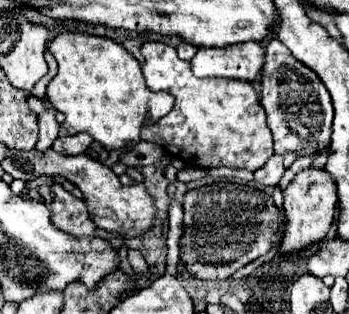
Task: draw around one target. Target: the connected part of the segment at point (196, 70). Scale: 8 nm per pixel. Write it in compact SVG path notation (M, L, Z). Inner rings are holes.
M254 41L232 45L232 47L220 47L220 49L218 47L198 47L198 53L192 57L190 65L192 65L192 73L202 79L204 77L236 77L236 79L254 81L264 65L264 53L266 53L264 43L254 43Z

